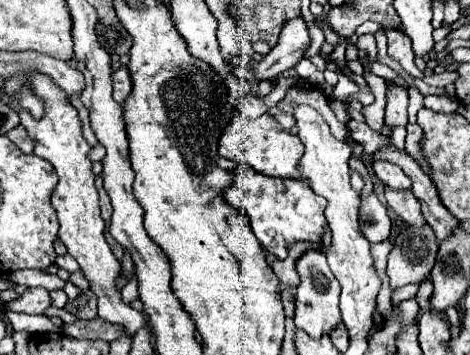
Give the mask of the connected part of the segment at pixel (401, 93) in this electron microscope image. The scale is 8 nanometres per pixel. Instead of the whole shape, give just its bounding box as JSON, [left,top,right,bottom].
[385,83,409,131]

